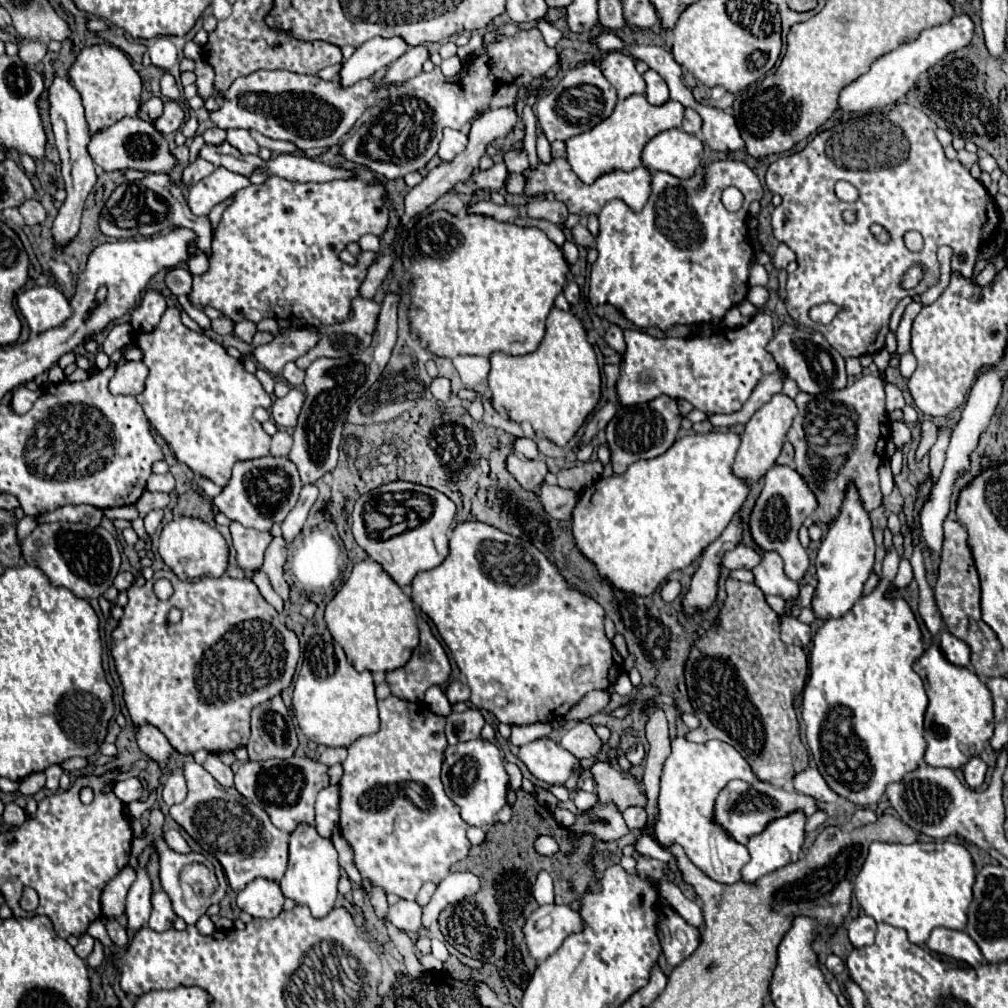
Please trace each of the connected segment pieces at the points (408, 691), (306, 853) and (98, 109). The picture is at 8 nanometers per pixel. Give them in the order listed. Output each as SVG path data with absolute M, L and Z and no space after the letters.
M422 619L418 623L420 627L420 645L412 651L412 659L402 667L402 669L394 669L390 673L386 673L386 683L392 689L392 695L404 699L404 701L422 701L424 699L424 691L430 685L442 685L448 681L450 677L450 661L442 649L442 645L438 643L438 639L432 635L430 625Z
M300 823L296 831L290 835L290 861L288 871L280 879L280 889L286 897L294 899L298 905L310 907L314 917L324 917L336 905L336 887L340 879L340 865L338 865L338 851L334 849L328 837L322 837L316 827L308 823Z
M108 43L84 47L78 53L76 61L72 63L68 77L82 97L90 135L112 127L124 115L126 117L140 115L142 119L150 119L150 115L140 109L140 75L134 71L126 53L120 51L118 47L112 47Z

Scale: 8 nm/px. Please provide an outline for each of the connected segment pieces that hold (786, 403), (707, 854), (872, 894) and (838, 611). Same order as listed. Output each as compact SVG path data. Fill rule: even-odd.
M778 393L778 395L772 397L770 403L762 405L752 415L752 419L746 423L746 429L744 429L744 435L742 435L742 443L740 443L740 449L736 453L736 461L734 461L734 467L732 467L736 477L740 477L748 485L752 485L754 481L762 479L764 473L770 467L774 467L774 463L776 463L776 459L778 459L780 451L782 451L782 445L786 441L786 433L788 433L788 429L792 425L792 419L794 419L796 411L798 411L796 403L790 397Z
M676 737L672 741L672 753L664 763L658 795L660 815L656 823L656 837L662 845L682 845L688 859L698 869L702 869L710 879L726 885L738 883L742 879L742 867L746 861L750 861L748 849L724 833L720 825L710 821L716 795L732 779L742 779L748 783L756 779L748 761L744 761L744 757L732 749L732 745L720 739L692 743L686 737Z
M950 841L936 843L872 843L856 875L854 895L866 915L878 923L900 927L916 945L924 945L934 927L964 929L972 901L974 865L970 853Z
M848 483L842 497L842 507L838 517L832 521L816 557L816 575L818 587L812 599L812 609L818 619L836 619L842 617L860 597L864 583L874 565L874 535L870 513L860 501L860 493L854 483Z

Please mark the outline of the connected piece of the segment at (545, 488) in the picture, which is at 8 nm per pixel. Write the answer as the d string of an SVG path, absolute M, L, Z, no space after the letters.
M540 485L540 501L544 505L544 511L560 521L568 521L572 515L572 509L576 505L576 491L572 489L562 489L558 485Z

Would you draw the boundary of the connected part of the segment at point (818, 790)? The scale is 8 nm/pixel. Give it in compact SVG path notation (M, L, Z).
M808 767L806 771L798 773L794 777L794 789L798 793L804 793L804 795L814 797L816 801L828 803L828 805L836 803L840 799L840 795L828 787L828 783L824 781L824 777L818 773L816 767Z

